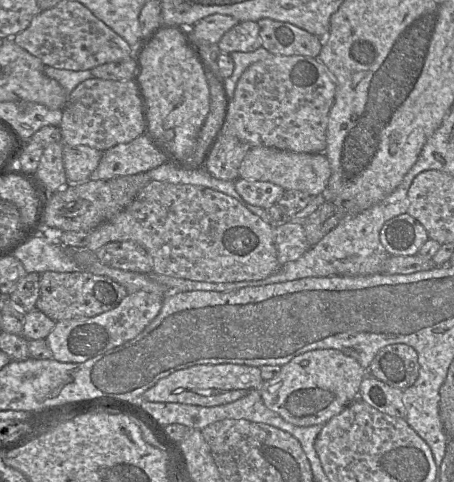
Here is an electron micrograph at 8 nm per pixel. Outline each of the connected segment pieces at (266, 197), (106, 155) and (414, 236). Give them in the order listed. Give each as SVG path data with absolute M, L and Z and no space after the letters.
M243 178L235 180L235 189L247 203L263 209L268 209L277 203L285 191L271 182Z
M144 133L131 142L118 144L104 151L89 180L107 180L146 173L166 162L169 162L167 154Z
M409 213L388 220L380 231L380 242L390 256L413 256L429 239L426 229Z

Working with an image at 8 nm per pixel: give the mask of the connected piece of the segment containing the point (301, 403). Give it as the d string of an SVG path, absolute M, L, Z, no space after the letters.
M315 349L300 354L283 365L276 377L263 382L260 387L260 394L263 402L269 409L295 426L324 425L359 397L360 384L366 375L367 370L356 359L345 355L341 351L335 349Z

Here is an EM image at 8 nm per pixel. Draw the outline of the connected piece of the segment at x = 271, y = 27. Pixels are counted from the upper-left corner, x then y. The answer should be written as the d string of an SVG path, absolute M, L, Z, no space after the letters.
M270 18L257 21L261 46L275 55L303 55L318 58L323 39L289 22Z

